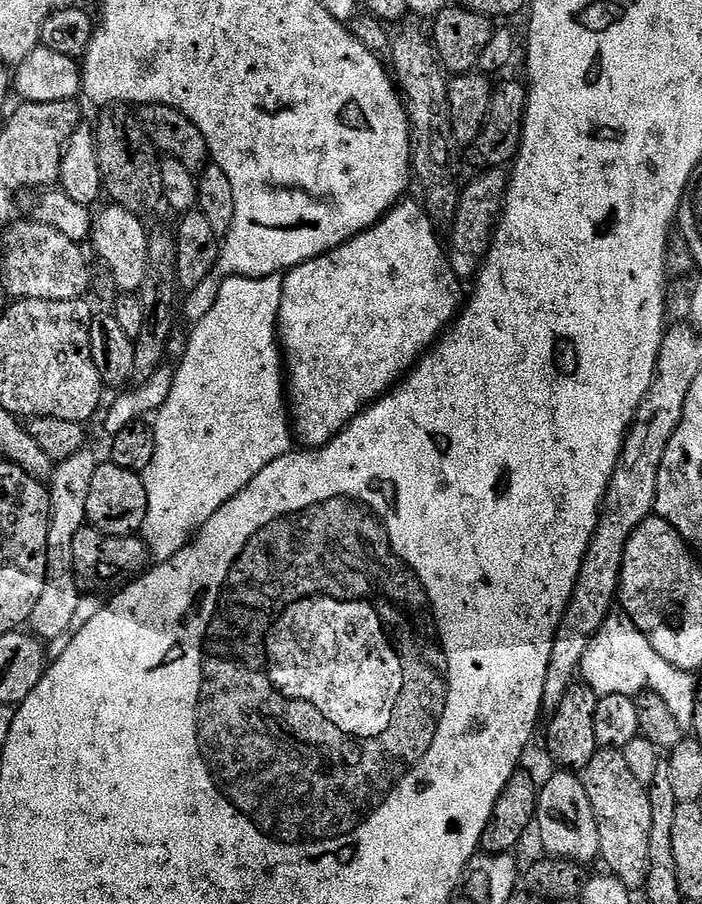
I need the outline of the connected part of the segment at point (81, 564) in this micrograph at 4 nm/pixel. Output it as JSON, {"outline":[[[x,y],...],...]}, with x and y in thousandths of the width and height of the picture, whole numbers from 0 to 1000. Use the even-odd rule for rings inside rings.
{"outline":[[[124,582],[114,585],[114,590],[111,591],[111,595],[108,596],[108,612],[111,613],[111,648],[117,648],[117,657],[123,662],[130,662],[131,659],[137,664],[142,664],[141,666],[152,666],[155,664],[161,664],[168,657],[174,657],[179,654],[185,648],[191,648],[202,638],[214,632],[214,623],[211,624],[211,602],[214,606],[214,597],[209,592],[201,591],[198,593],[188,593],[184,597],[152,597],[150,593],[145,591],[140,591],[134,585],[127,584]]]}

